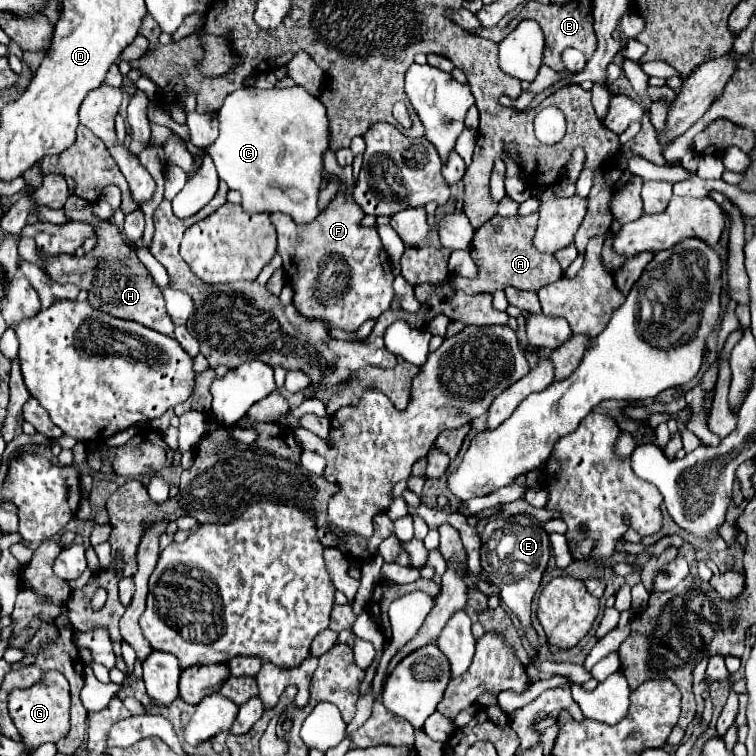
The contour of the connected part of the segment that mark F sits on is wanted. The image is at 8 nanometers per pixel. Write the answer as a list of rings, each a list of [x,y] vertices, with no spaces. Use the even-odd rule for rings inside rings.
[[[327,151],[323,156],[324,167],[327,172],[337,173],[339,179],[343,179],[347,191],[345,193],[337,193],[329,205],[323,209],[323,213],[315,219],[315,223],[311,225],[295,225],[293,219],[285,213],[273,213],[271,221],[277,229],[279,235],[279,245],[277,245],[277,253],[283,259],[283,245],[295,245],[293,253],[291,253],[291,265],[293,265],[293,275],[291,275],[291,287],[295,291],[293,295],[293,305],[297,307],[297,311],[309,319],[325,319],[331,327],[337,329],[345,329],[345,331],[357,331],[367,319],[377,319],[383,311],[389,309],[391,297],[393,293],[393,271],[391,271],[391,259],[387,255],[387,251],[383,249],[381,237],[377,233],[375,227],[363,227],[361,221],[365,217],[365,213],[361,211],[361,205],[355,203],[353,197],[353,169],[351,167],[341,167],[338,165],[335,152]],[[327,263],[333,263],[333,273],[331,277],[321,281],[323,269]]]

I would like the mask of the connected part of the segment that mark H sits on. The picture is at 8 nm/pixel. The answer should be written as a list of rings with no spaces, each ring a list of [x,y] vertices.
[[[73,195],[67,199],[63,211],[67,211],[67,215],[73,215],[73,221],[89,223],[93,227],[93,231],[97,231],[97,235],[95,235],[97,245],[93,247],[93,251],[85,253],[83,257],[77,257],[77,255],[49,257],[49,255],[45,255],[45,273],[61,285],[73,283],[79,289],[85,289],[89,293],[87,303],[93,309],[111,313],[113,317],[119,317],[119,319],[137,321],[163,335],[173,335],[175,325],[165,311],[165,299],[163,299],[161,287],[153,281],[147,267],[139,261],[135,249],[123,239],[121,231],[113,223],[113,219],[97,217],[93,213],[93,203],[85,203],[85,199],[79,199]]]

